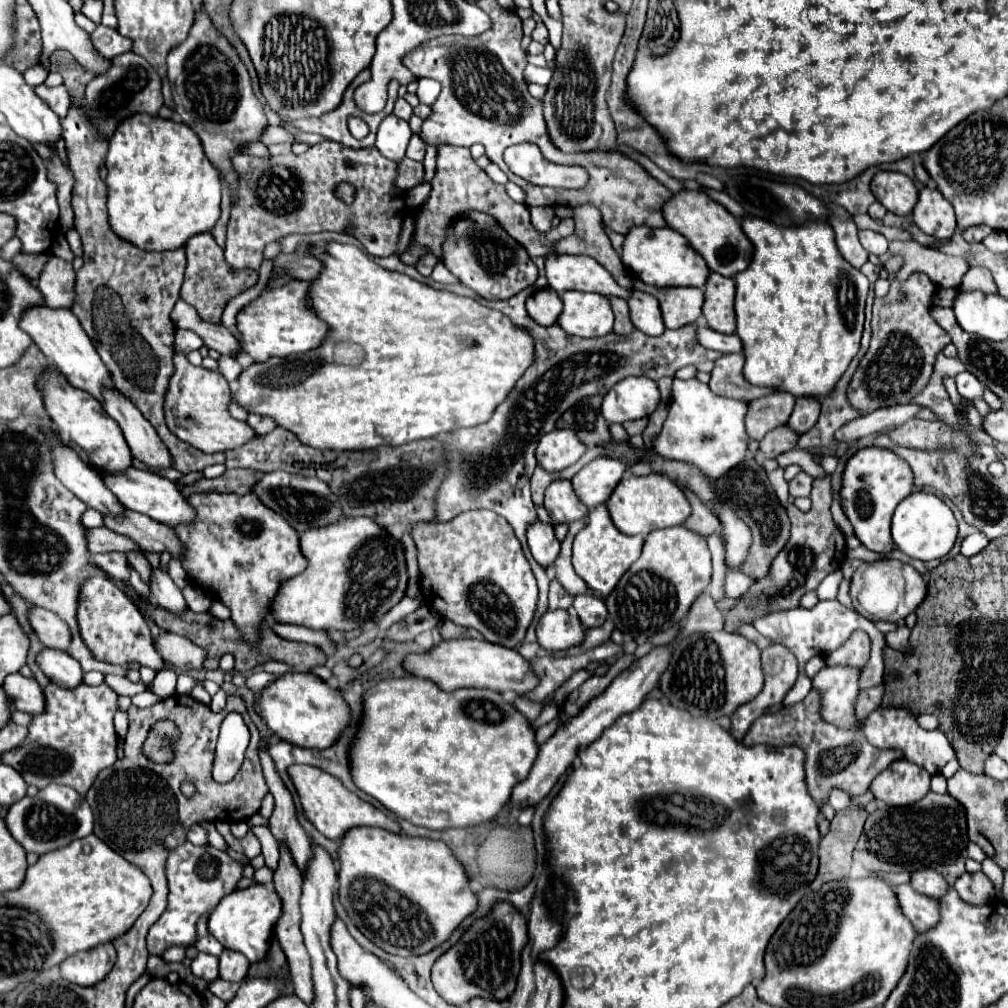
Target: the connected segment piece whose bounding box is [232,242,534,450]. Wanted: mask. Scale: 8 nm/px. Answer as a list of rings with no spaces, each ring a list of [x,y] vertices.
[[[338,242],[316,244],[308,248],[308,256],[318,258],[322,262],[322,272],[310,280],[308,308],[316,318],[320,318],[328,326],[326,340],[322,342],[322,346],[318,346],[318,350],[308,350],[306,354],[290,354],[286,358],[270,358],[266,362],[258,362],[244,368],[242,374],[238,376],[238,386],[232,392],[232,402],[246,408],[250,414],[272,418],[276,426],[292,432],[306,446],[312,446],[318,450],[370,450],[378,446],[402,446],[412,440],[432,438],[440,432],[482,424],[490,418],[496,406],[504,402],[506,394],[514,388],[516,380],[526,372],[526,366],[530,366],[534,360],[534,342],[530,334],[526,330],[518,330],[504,314],[490,310],[472,298],[434,290],[428,284],[416,282],[404,274],[384,270],[368,254],[364,254],[360,248],[352,244],[338,244]]]

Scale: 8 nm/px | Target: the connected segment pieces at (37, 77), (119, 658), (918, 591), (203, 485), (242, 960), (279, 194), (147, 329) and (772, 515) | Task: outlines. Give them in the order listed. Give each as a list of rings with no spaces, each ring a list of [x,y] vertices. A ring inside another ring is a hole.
[[[40,63],[33,65],[32,67],[28,68],[24,73],[23,77],[25,82],[32,86],[36,87],[46,80],[49,71]]]
[[[102,572],[92,574],[80,584],[76,620],[80,636],[86,642],[86,648],[92,650],[92,654],[100,662],[110,662],[118,666],[128,666],[130,662],[138,662],[140,666],[148,666],[156,672],[162,670],[164,662],[152,646],[148,622],[142,618],[136,604],[114,582],[102,576]]]
[[[902,566],[902,576],[906,580],[906,596],[898,604],[896,612],[886,618],[888,622],[898,622],[898,620],[906,618],[910,612],[916,610],[916,606],[920,606],[920,602],[922,602],[922,598],[926,594],[926,582],[912,566]]]
[[[236,468],[236,470],[226,470],[222,476],[212,478],[212,480],[198,480],[190,486],[182,488],[182,496],[188,498],[190,494],[196,492],[232,492],[232,494],[248,494],[252,486],[256,484],[256,472],[246,470],[246,468]]]
[[[222,950],[220,954],[220,978],[228,982],[240,982],[246,976],[246,970],[250,968],[250,962],[244,954],[236,950]]]
[[[322,140],[300,156],[280,154],[258,158],[236,152],[232,154],[232,166],[240,180],[226,228],[224,256],[232,268],[258,270],[262,248],[268,242],[280,240],[286,234],[314,234],[322,230],[352,234],[370,256],[394,254],[406,206],[404,194],[394,190],[396,162],[384,158],[376,146],[354,150],[340,142]],[[340,182],[356,186],[358,194],[352,206],[334,196],[334,188]]]
[[[76,104],[62,120],[62,136],[70,150],[70,168],[76,178],[72,206],[76,214],[76,230],[84,246],[84,266],[76,272],[76,296],[72,312],[78,316],[84,332],[90,336],[102,362],[110,370],[114,386],[126,394],[144,414],[144,418],[156,428],[158,436],[170,450],[172,468],[188,474],[200,472],[212,464],[224,464],[222,452],[204,454],[192,448],[190,444],[176,438],[164,422],[164,392],[174,372],[172,356],[176,326],[170,320],[170,312],[184,282],[184,248],[150,254],[120,240],[108,226],[108,194],[106,184],[98,176],[98,168],[104,166],[108,142],[98,138],[90,120],[82,116],[80,104]]]
[[[752,456],[746,458],[746,462],[738,464],[734,470],[730,470],[724,478],[716,480],[714,484],[718,496],[722,502],[726,502],[730,508],[738,512],[738,516],[750,526],[754,542],[748,554],[746,564],[742,566],[742,572],[752,578],[766,578],[770,570],[770,562],[778,556],[778,552],[784,548],[784,544],[790,538],[790,520],[786,516],[786,510],[780,506],[766,472],[758,462],[754,462]],[[772,490],[772,492],[768,492]]]

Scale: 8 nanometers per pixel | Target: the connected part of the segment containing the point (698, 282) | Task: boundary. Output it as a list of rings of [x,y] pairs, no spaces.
[[[638,226],[628,232],[622,252],[624,266],[638,276],[642,282],[656,287],[688,287],[704,288],[706,278],[710,276],[710,268],[702,260],[702,256],[692,250],[688,240],[672,228],[648,228]]]

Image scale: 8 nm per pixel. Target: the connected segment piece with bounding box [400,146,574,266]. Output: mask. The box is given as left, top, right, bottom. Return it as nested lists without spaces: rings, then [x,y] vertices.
[[[440,146],[438,150],[438,168],[436,168],[436,176],[432,178],[432,190],[426,198],[426,202],[416,210],[414,216],[414,232],[412,232],[412,240],[410,240],[410,248],[406,248],[406,252],[400,254],[400,262],[408,264],[408,266],[416,266],[416,262],[426,254],[434,254],[438,260],[442,260],[442,244],[448,236],[448,228],[450,222],[454,222],[454,218],[462,218],[462,214],[470,214],[470,210],[482,210],[486,214],[490,214],[494,220],[500,222],[500,226],[504,226],[504,230],[516,238],[516,242],[520,242],[526,252],[530,254],[530,258],[536,256],[548,256],[552,252],[552,246],[564,238],[570,236],[574,232],[574,220],[572,218],[564,218],[560,220],[560,224],[556,228],[552,228],[548,234],[540,234],[534,230],[534,226],[530,224],[530,212],[526,206],[514,202],[502,184],[492,182],[486,172],[482,168],[476,166],[476,162],[470,156],[468,148],[458,148],[458,146]]]

